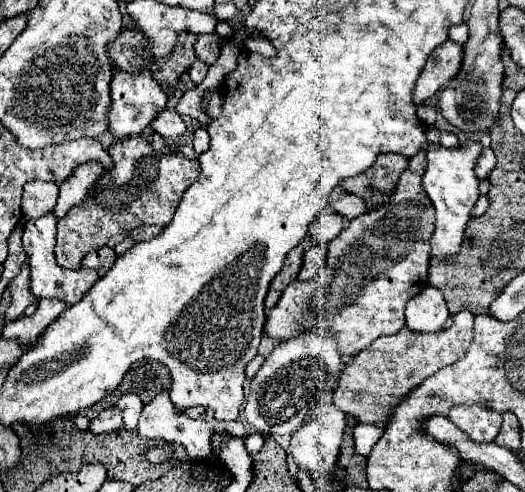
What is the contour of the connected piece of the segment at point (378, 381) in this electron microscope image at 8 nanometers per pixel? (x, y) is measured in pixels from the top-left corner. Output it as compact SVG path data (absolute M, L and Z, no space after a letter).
M460 311L452 317L452 325L448 329L416 335L416 331L408 331L404 325L396 335L376 339L370 347L346 363L332 403L346 415L352 415L358 423L388 425L398 403L406 399L416 385L438 369L452 365L466 355L466 349L472 343L472 323L474 313Z

